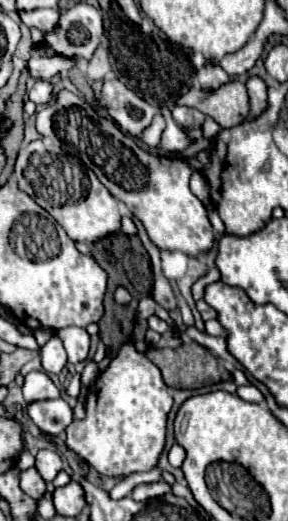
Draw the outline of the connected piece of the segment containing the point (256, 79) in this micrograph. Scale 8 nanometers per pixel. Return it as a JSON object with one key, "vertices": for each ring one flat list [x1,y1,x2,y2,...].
{"vertices":[[251,75,245,83,247,93,249,93,249,105,251,105,251,113,257,115,261,113,261,109,265,109,265,97,267,97,267,85,259,75]]}

